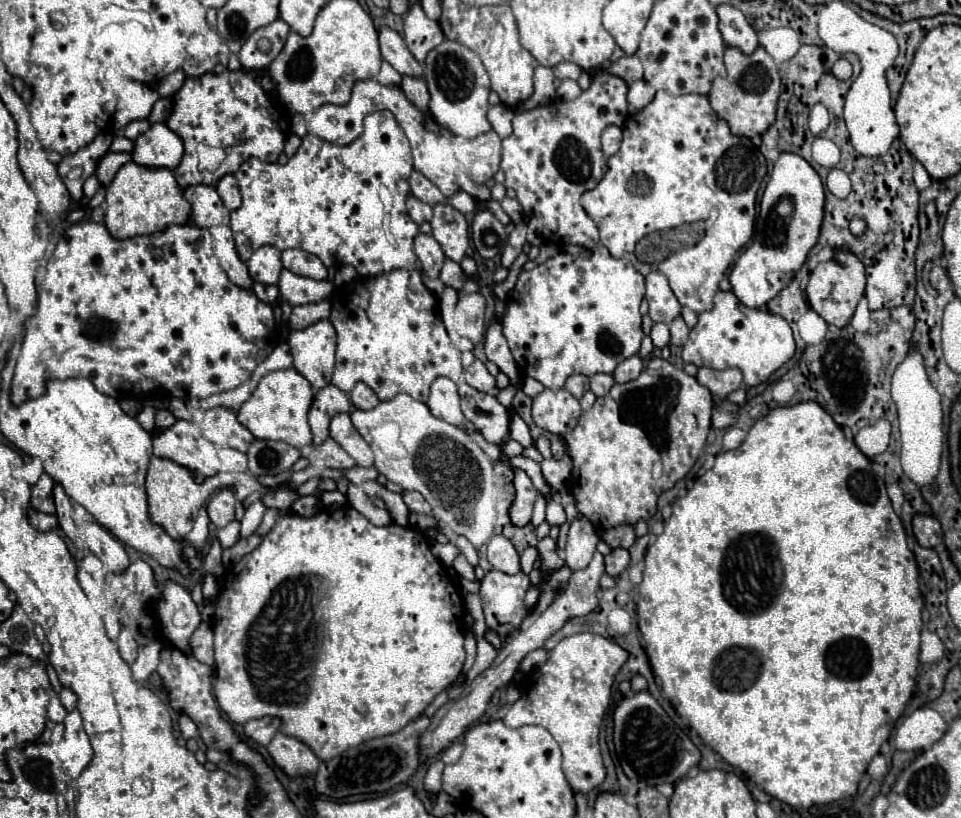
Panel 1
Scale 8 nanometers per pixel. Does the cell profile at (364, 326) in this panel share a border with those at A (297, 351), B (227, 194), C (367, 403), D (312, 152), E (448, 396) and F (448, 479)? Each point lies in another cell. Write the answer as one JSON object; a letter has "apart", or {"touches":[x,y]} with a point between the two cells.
{"A":{"touches":[335,348]},"B":"apart","C":{"touches":[369,387]},"D":{"touches":[391,270]},"E":{"touches":[433,381]},"F":{"touches":[405,393]}}

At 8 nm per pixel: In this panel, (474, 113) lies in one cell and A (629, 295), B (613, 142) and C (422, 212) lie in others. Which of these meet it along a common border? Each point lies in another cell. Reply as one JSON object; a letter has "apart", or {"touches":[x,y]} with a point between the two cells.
{"A":"apart","B":"apart","C":"apart"}

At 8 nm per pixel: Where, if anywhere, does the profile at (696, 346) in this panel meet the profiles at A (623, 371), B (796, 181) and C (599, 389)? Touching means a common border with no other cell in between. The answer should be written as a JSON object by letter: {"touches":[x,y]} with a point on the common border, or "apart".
{"A":"apart","B":{"touches":[743,304]},"C":"apart"}

